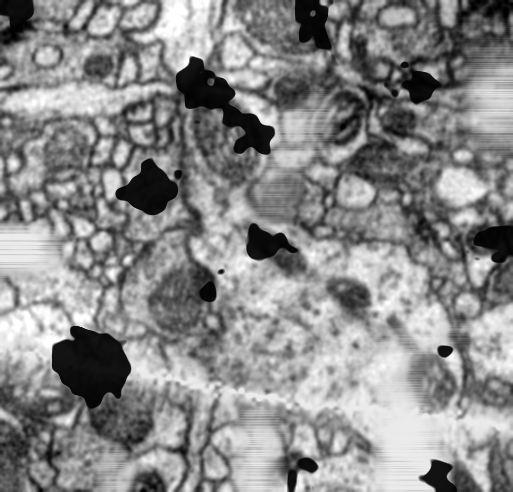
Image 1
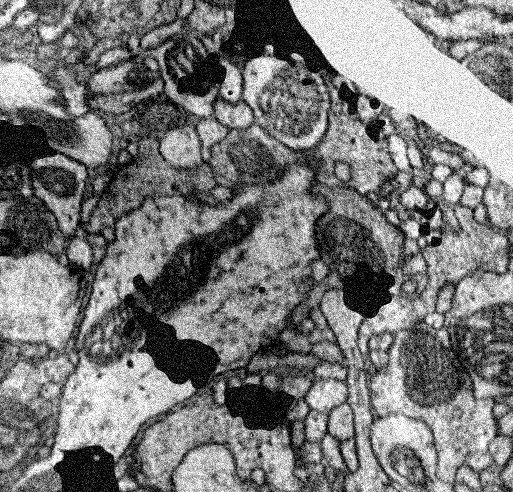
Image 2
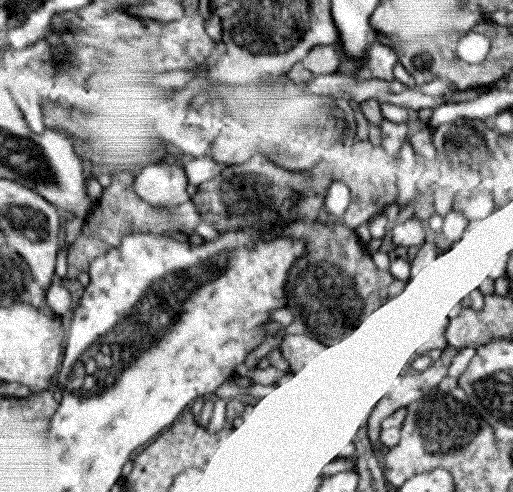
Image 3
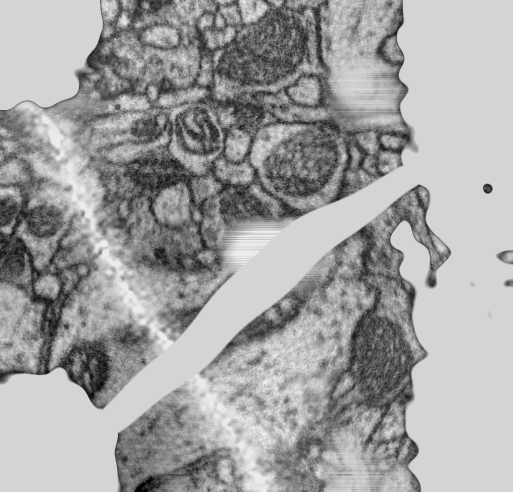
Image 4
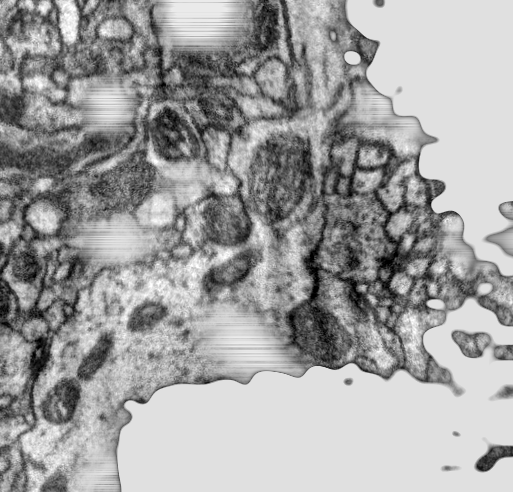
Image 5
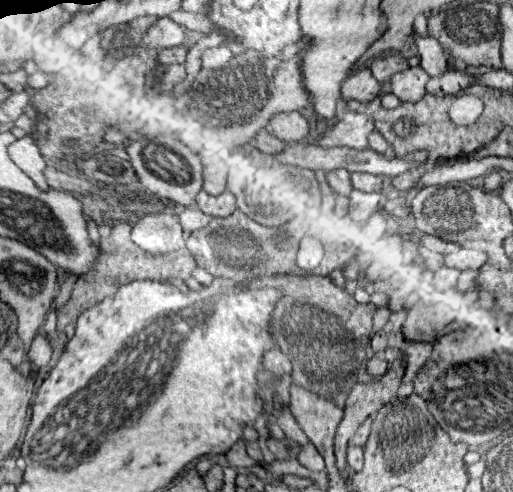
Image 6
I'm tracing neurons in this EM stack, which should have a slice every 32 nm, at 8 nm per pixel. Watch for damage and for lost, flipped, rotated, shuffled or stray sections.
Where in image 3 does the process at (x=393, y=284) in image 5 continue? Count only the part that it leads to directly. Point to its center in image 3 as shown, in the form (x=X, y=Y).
(x=409, y=233)

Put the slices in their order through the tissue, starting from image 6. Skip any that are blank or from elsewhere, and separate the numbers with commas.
6, 3, 2, 4, 1, 5

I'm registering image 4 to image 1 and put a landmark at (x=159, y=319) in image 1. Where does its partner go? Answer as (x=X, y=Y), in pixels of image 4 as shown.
(x=396, y=378)

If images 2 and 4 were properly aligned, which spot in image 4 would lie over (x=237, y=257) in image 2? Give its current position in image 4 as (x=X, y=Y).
(x=255, y=358)

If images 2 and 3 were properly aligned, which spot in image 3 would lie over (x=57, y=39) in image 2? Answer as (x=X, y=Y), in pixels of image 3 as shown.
(x=28, y=46)

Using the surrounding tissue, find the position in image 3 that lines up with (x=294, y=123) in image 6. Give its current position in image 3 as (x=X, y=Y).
(x=328, y=57)

